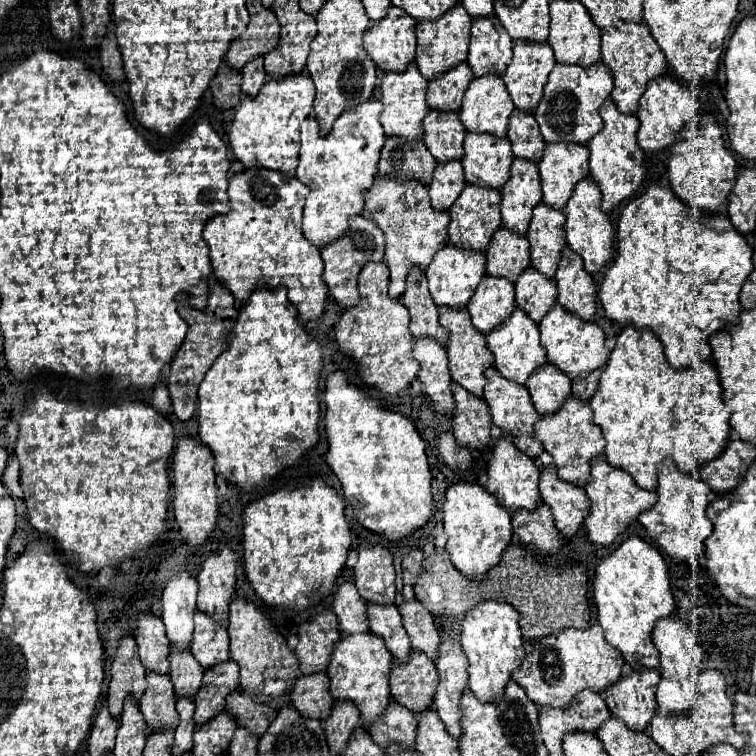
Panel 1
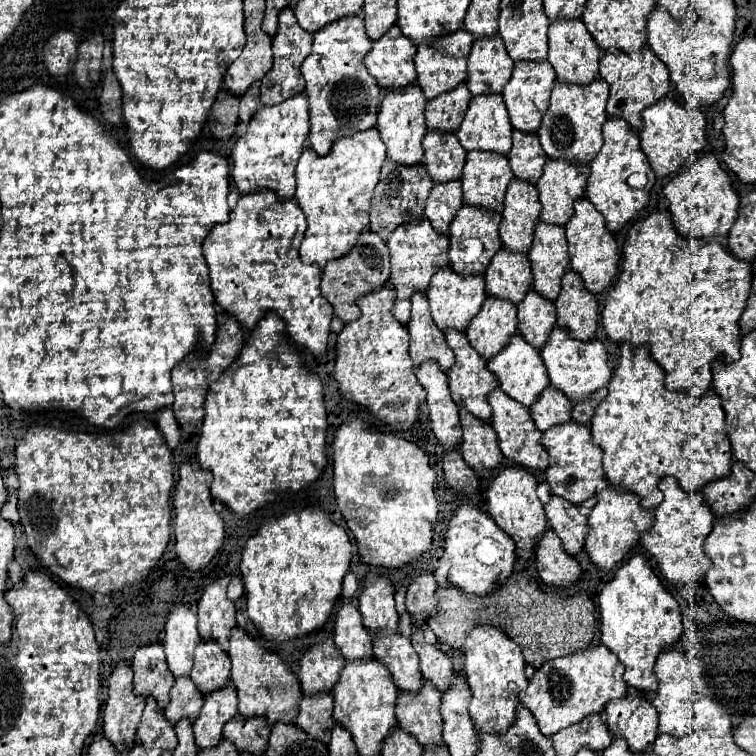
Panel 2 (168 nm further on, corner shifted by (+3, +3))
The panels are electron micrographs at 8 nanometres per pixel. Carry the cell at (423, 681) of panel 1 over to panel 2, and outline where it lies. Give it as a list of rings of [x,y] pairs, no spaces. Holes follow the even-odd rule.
[[[424,680],[418,692],[398,692],[396,718],[398,726],[414,734],[422,746],[442,742],[442,716],[440,716],[440,690]]]

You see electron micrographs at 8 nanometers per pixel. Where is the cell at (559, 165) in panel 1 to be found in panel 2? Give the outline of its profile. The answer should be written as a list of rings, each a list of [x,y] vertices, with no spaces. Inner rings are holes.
[[[548,158],[548,162],[544,164],[544,172],[536,184],[542,202],[540,220],[564,226],[574,214],[574,200],[582,198],[586,192],[588,174],[588,164]]]

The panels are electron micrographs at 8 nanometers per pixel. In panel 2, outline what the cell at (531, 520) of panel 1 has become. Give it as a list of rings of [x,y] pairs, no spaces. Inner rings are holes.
[[[546,528],[536,548],[536,568],[540,578],[552,586],[568,586],[580,578],[580,564],[564,552],[560,538],[552,528]]]

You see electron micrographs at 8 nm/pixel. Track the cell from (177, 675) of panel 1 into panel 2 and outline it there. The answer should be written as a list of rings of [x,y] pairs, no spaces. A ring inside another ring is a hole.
[[[176,678],[172,692],[170,692],[170,702],[164,708],[166,718],[176,724],[180,718],[190,718],[194,720],[200,714],[204,696],[200,694],[200,690],[196,688],[196,684],[192,682],[192,678]]]

